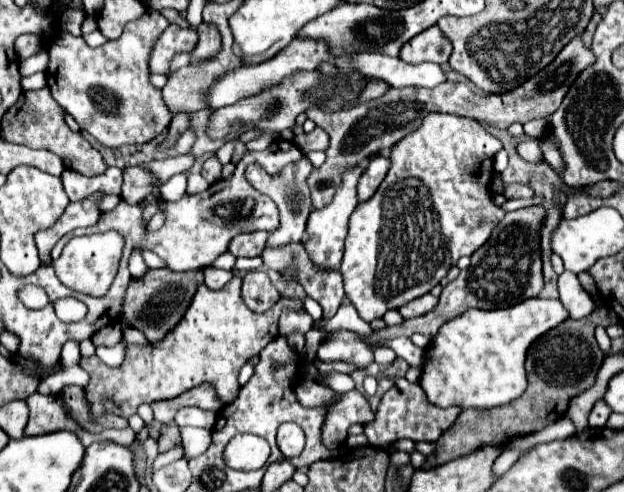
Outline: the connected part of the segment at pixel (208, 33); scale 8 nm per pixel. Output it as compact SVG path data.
M200 25L200 43L192 51L192 63L208 59L220 51L220 33L214 25Z

